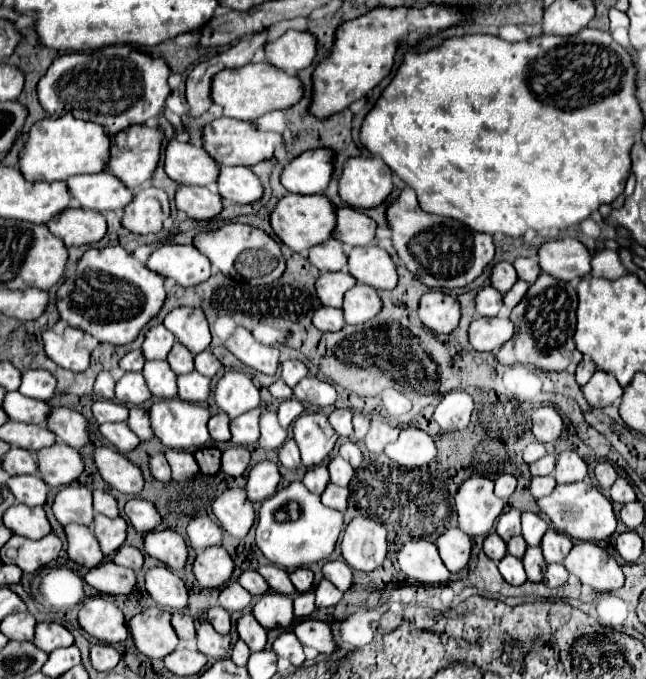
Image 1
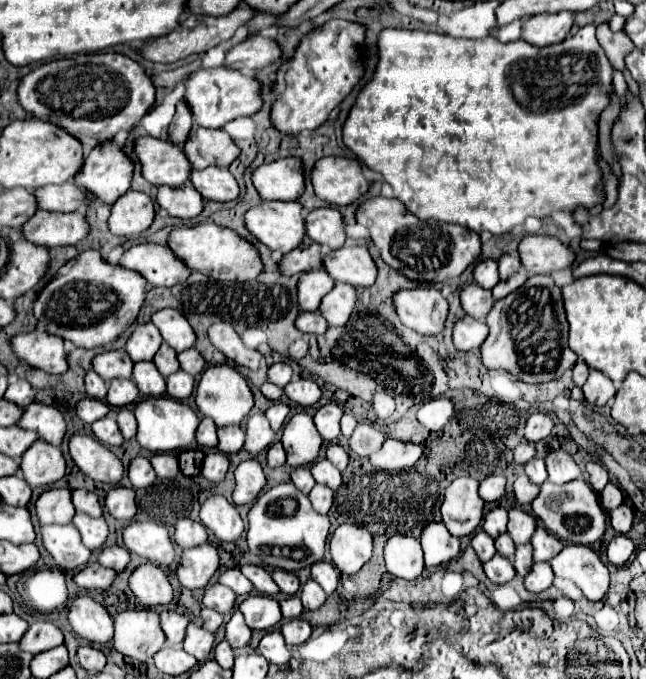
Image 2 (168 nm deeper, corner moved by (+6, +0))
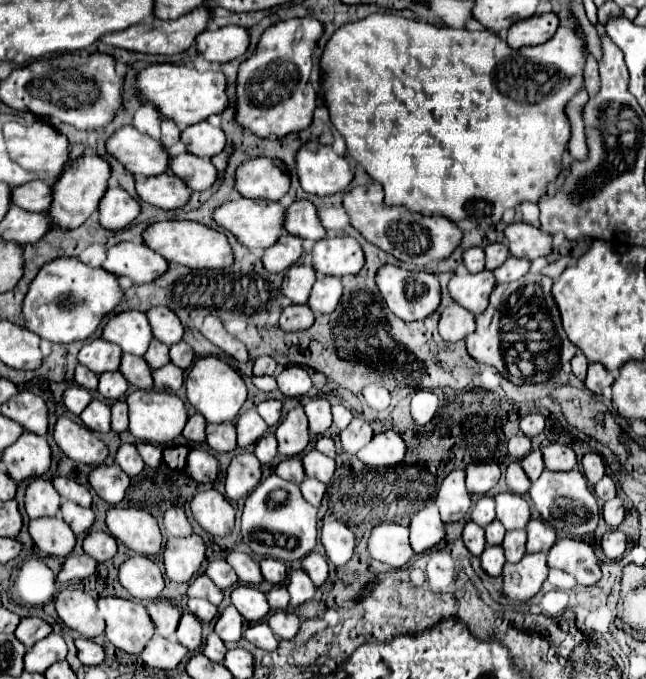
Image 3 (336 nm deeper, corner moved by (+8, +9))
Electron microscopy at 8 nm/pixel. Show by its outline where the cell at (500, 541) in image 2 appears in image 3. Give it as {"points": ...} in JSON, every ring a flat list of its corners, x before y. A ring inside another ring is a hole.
{"points":[[494,519,494,521,486,527,486,543,488,543,488,545,502,545,504,533,506,533,504,525,500,525,500,521]]}

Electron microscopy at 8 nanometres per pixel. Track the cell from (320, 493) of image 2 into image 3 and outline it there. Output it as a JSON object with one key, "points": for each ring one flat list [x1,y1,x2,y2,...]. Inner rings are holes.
{"points":[[306,477,302,483,300,483,300,491,302,491,302,497,314,505,314,507,320,507,320,501,322,501,322,495,326,491,326,485,322,481,316,481,312,477]]}

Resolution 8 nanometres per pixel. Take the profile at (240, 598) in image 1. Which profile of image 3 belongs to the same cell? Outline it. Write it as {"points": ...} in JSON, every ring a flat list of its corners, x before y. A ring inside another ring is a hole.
{"points":[[198,575,198,577,190,583,186,595,188,595,188,597,208,599,208,601,214,603,214,605,220,605,220,603,222,603,222,591,216,589,216,585,212,585,212,581,208,581,208,577,204,577,204,575]]}

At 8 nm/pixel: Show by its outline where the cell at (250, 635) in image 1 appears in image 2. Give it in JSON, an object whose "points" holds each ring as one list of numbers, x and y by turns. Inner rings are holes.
{"points":[[236,610,230,618,230,622,226,624,226,640,230,642,232,648,244,648,244,646,248,646,250,638,252,638,252,630,246,626,242,612]]}

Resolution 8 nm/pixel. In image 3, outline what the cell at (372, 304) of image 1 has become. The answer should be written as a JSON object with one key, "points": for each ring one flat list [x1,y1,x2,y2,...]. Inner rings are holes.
{"points":[[318,277,312,287,308,307,314,313,332,313,342,297,342,283,336,277]]}

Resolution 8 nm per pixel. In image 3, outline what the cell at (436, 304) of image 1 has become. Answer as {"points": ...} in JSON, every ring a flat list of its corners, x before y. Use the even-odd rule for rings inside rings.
{"points":[[382,265,376,273,376,285,380,289,382,299,390,307,390,311,402,321,422,321,428,313,436,311,440,305,440,285,436,275,424,271,408,271,398,265]]}

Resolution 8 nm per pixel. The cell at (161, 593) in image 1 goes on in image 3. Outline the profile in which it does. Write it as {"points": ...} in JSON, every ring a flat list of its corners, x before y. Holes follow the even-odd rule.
{"points":[[132,555,122,563,118,567,118,581,136,599,156,599,164,589,158,565,144,555]]}

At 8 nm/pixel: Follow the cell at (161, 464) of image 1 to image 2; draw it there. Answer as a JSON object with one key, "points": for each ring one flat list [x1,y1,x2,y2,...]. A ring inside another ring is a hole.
{"points":[[138,456,130,462,128,466,128,478,132,482,134,488,148,488,156,482,156,474,154,474,154,468,150,464,148,458,144,456]]}

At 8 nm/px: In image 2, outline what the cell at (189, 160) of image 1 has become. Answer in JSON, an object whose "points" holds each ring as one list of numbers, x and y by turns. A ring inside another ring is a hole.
{"points":[[144,136,134,142,142,162,142,174,154,186,182,186,190,182,192,166,186,154,170,142]]}

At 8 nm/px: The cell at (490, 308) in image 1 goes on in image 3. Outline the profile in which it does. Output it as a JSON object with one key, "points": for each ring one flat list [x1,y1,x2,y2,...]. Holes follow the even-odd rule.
{"points":[[480,271,476,275,466,273,462,277,452,277,448,283,448,291,450,297,462,305,464,309,468,309,470,313,478,315,488,307,488,297,494,289,496,281,492,271]]}

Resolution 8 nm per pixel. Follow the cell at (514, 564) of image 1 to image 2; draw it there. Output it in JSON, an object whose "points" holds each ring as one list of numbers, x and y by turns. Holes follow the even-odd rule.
{"points":[[496,554,492,560,484,564,484,572,494,584,506,584,516,576,512,562,508,558,502,558,500,554]]}

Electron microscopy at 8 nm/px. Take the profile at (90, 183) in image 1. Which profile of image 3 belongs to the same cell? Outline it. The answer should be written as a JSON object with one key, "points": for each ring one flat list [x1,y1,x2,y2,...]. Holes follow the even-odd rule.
{"points":[[32,181,28,185,20,185,10,191,10,203,30,213,44,213,50,201,52,189,42,181]]}

